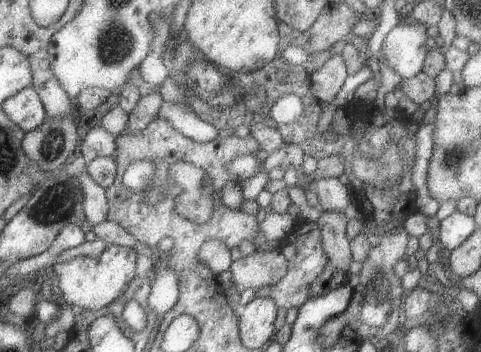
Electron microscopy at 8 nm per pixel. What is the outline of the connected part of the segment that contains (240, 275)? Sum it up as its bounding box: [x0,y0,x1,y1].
[230,250,289,291]

